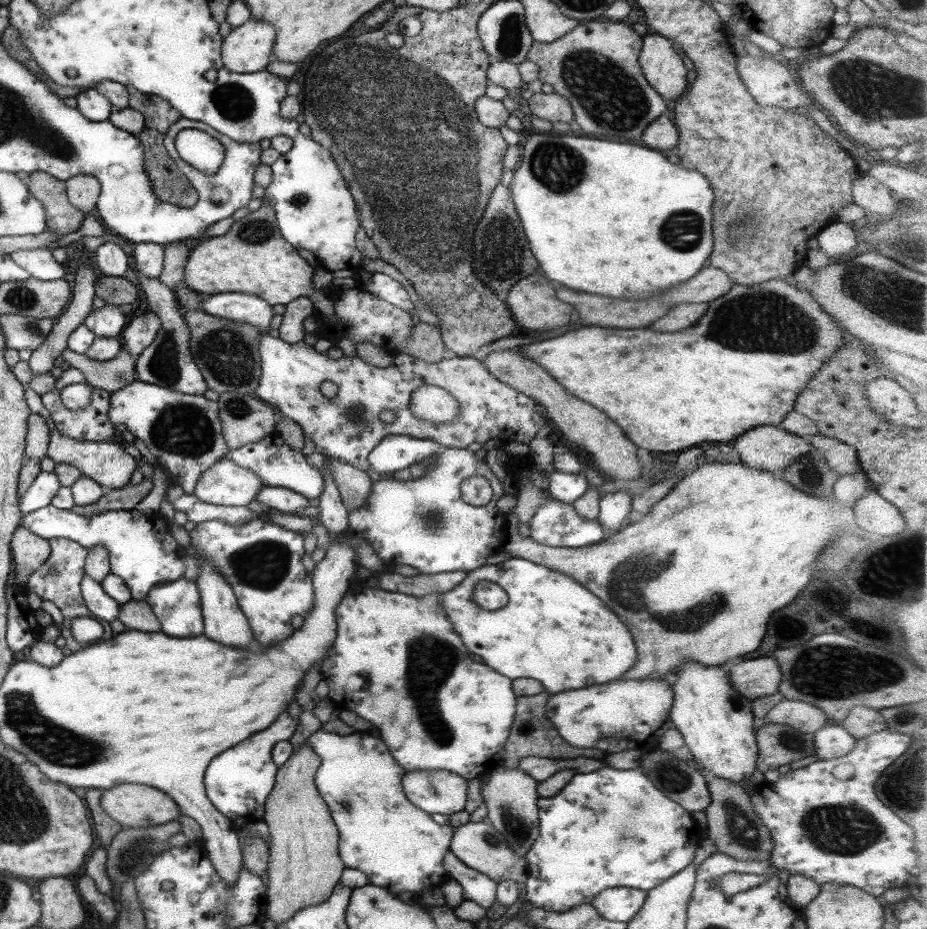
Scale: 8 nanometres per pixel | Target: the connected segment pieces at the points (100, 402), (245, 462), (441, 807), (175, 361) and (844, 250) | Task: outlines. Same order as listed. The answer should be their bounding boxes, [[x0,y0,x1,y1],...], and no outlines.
[[40,368,122,442],[226,431,323,498],[401,770,467,815],[127,254,208,395],[814,220,856,261]]

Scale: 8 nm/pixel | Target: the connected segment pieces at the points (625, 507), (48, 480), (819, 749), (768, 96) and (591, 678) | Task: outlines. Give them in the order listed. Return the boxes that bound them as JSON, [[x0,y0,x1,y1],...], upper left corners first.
[[596,491,631,530],[19,471,59,516],[813,725,855,760],[736,54,815,110],[438,557,635,694]]

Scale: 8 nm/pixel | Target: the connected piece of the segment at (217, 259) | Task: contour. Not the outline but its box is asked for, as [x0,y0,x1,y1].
[182,205,334,319]

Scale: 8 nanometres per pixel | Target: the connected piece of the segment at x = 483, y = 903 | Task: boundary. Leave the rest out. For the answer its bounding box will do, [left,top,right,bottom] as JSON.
[443,851,496,910]

